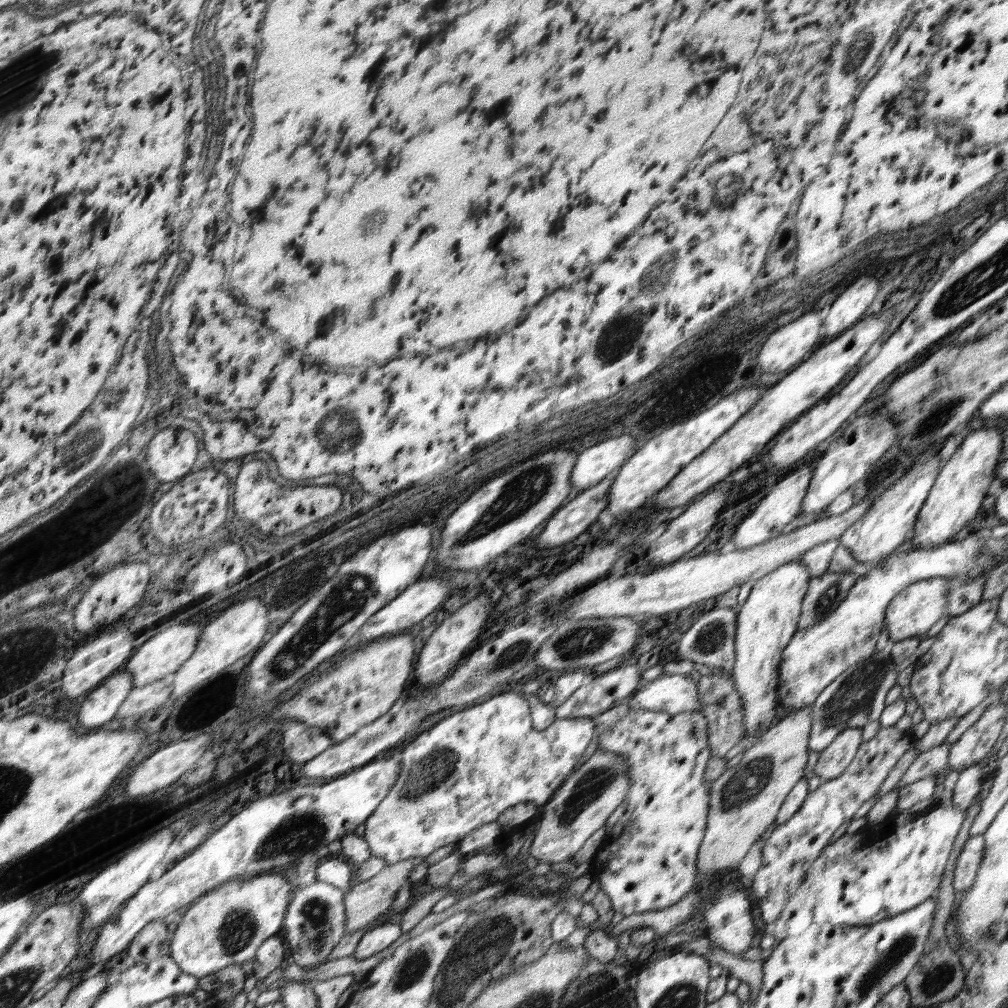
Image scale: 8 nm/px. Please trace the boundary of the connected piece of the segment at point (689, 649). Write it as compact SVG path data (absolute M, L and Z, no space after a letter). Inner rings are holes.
M717 607L706 613L700 614L698 620L690 625L677 642L677 653L675 659L689 660L704 664L704 666L722 666L726 672L733 672L736 661L736 650L734 649L734 637L736 636L737 613L730 608Z

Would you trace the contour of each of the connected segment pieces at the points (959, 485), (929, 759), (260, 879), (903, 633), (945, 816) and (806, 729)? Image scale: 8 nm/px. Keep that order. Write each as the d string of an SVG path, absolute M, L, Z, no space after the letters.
M982 428L966 436L957 446L951 458L940 469L927 499L918 513L918 522L914 525L913 551L930 549L950 543L952 536L958 534L982 506L982 500L994 480L994 470L1001 462L1004 450L1004 430L1002 428Z
M942 743L927 752L920 753L920 756L906 769L906 774L902 776L897 787L902 789L924 778L935 777L939 773L938 770L948 766L951 748L952 743Z
M262 874L242 881L230 880L226 886L195 901L174 932L172 956L188 974L204 978L232 965L250 960L256 950L284 922L290 904L290 884L282 874Z
M945 577L918 581L902 590L887 609L886 628L890 645L907 638L920 637L924 632L928 632L938 622L938 618L942 618L942 614L946 613L947 606L949 606L949 598Z
M937 803L931 810L913 811L906 826L898 823L896 832L872 846L866 842L869 824L830 843L826 854L814 862L814 870L810 870L810 878L806 878L802 890L794 894L790 906L785 906L786 914L774 921L772 934L776 944L802 934L814 924L876 924L928 901L942 882L946 860L964 816L965 811Z
M811 705L792 712L714 780L714 802L709 802L710 830L705 830L706 842L701 842L702 850L698 850L698 878L706 881L713 872L737 869L752 844L777 820L785 799L804 777L810 758L810 714Z

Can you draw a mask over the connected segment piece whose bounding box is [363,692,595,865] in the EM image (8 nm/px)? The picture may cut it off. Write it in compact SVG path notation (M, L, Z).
M506 692L506 694L494 696L494 698L482 702L480 706L466 708L466 710L456 712L456 714L452 714L452 716L448 714L442 722L438 720L436 726L432 726L430 730L422 732L422 734L402 752L402 756L400 756L400 758L402 758L402 761L400 761L402 768L397 782L395 782L395 785L390 789L390 794L386 795L381 805L374 811L374 814L371 814L369 820L366 821L363 838L369 846L371 856L383 858L386 865L397 864L397 862L401 860L408 860L415 856L426 858L434 851L442 848L442 846L452 844L452 842L458 844L465 836L468 836L470 832L476 830L476 828L480 828L480 826L484 826L484 824L494 822L502 812L508 810L508 808L515 804L532 802L539 806L549 802L550 796L554 794L554 790L559 790L558 786L562 786L562 782L572 774L572 768L576 766L578 758L583 756L586 748L590 746L590 742L592 742L592 738L594 738L595 724L591 717L574 719L562 718L562 720L556 720L545 730L535 730L532 724L528 698L520 696L520 694L516 694L516 692Z

